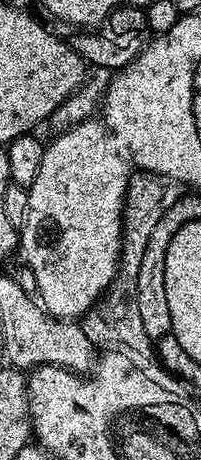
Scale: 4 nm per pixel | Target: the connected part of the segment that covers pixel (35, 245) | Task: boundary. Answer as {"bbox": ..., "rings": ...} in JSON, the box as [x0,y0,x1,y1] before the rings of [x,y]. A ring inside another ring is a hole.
{"bbox":[19,117,133,321],"rings":[[[92,117],[86,119],[83,123],[78,123],[76,127],[71,127],[67,131],[58,132],[54,137],[56,139],[53,140],[52,143],[48,142],[46,144],[43,160],[41,161],[41,169],[37,169],[37,177],[31,182],[31,186],[27,188],[29,205],[27,206],[27,212],[21,224],[19,246],[21,248],[21,255],[27,258],[27,267],[31,270],[32,277],[35,278],[36,288],[34,287],[34,290],[37,292],[37,299],[43,310],[46,311],[48,315],[53,315],[57,319],[79,321],[82,320],[83,314],[85,314],[90,307],[95,306],[95,302],[99,300],[99,296],[107,289],[109,282],[107,255],[113,257],[116,256],[119,251],[119,241],[121,238],[121,204],[123,195],[127,192],[127,181],[131,178],[133,171],[129,166],[128,160],[125,158],[124,152],[117,146],[116,140],[113,138],[111,132],[107,130],[106,126],[104,126],[98,118]]]}

